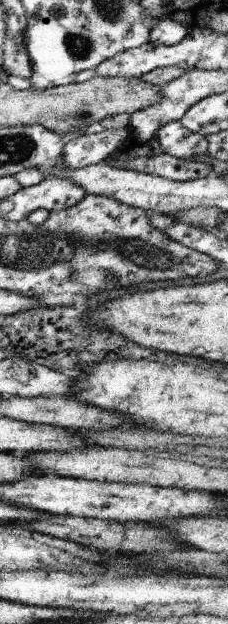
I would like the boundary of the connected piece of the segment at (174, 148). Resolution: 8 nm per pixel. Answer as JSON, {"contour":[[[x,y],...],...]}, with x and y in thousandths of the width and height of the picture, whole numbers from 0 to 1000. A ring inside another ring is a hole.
{"contour":[[[785,192],[724,196],[684,212],[675,224],[715,237],[719,247],[803,256],[912,244],[904,220],[829,210]]]}

